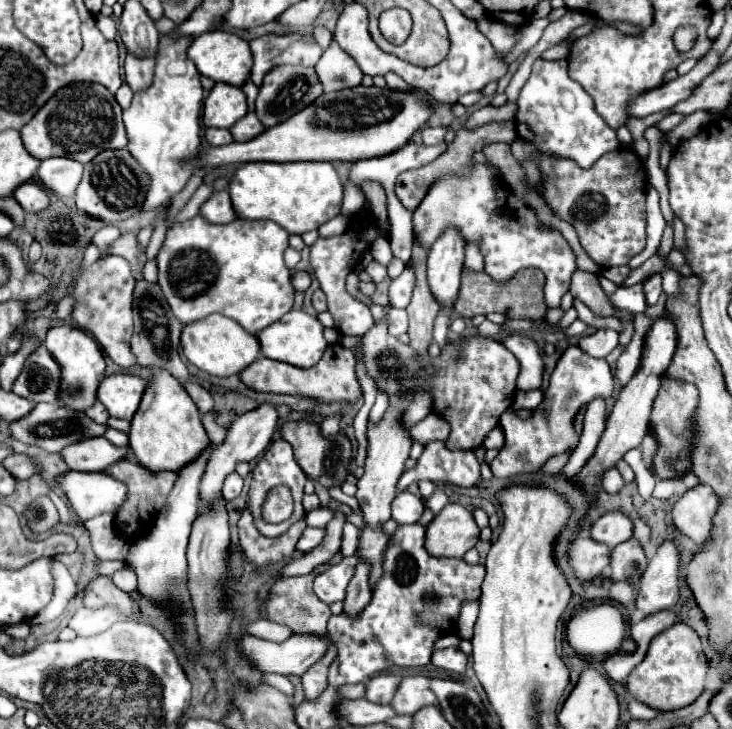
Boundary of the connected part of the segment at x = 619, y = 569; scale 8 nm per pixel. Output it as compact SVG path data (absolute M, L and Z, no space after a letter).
M629 539L611 551L611 581L637 583L647 567L647 557L639 541Z

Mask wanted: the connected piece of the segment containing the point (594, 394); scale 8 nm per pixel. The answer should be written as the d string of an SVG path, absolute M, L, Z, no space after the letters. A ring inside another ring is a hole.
M571 345L561 359L557 361L555 371L551 373L549 387L545 397L529 419L519 419L513 409L501 415L501 429L505 431L505 445L499 455L489 463L493 477L511 479L521 473L539 471L551 457L575 451L579 443L579 433L575 429L575 417L583 405L593 399L609 399L615 387L615 377L605 359L591 359L587 353L579 351L577 345Z

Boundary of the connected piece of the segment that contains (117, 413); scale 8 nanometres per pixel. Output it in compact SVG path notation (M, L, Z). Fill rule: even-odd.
M119 373L109 375L99 383L97 399L105 405L111 417L129 421L139 407L143 391L145 391L145 379L131 373Z

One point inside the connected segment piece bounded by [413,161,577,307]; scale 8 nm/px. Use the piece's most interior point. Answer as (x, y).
(510, 237)

